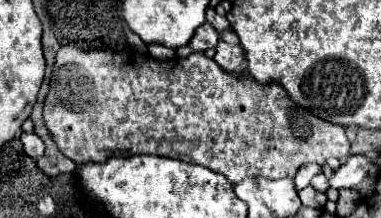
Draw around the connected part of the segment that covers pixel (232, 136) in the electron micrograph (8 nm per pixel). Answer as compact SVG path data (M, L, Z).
M60 47L50 91L44 99L44 121L56 147L78 165L90 161L104 163L114 155L164 155L204 165L222 173L234 185L246 177L294 177L304 163L324 165L330 157L342 161L350 155L344 127L326 123L298 107L276 83L260 85L252 77L240 79L222 71L216 61L208 59L204 53L192 53L186 59L158 61L134 49L80 51Z

